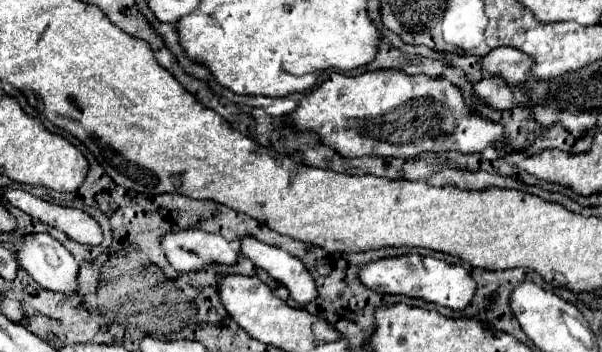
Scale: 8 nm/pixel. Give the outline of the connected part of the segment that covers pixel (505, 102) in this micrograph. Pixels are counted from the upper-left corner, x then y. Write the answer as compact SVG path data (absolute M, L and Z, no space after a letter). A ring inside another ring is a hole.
M482 78L476 86L474 86L474 96L494 108L494 110L510 110L514 108L514 96L512 96L512 88L506 82L500 82L500 78Z

